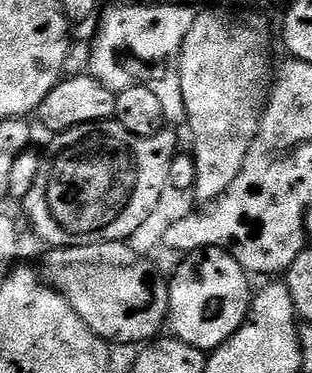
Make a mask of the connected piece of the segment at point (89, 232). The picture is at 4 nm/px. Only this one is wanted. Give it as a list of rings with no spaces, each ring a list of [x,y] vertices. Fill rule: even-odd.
[[[116,120],[97,121],[96,123],[88,123],[80,127],[72,127],[68,131],[57,134],[53,138],[54,141],[47,147],[46,153],[42,157],[42,166],[36,175],[36,183],[32,183],[32,191],[28,191],[28,195],[24,198],[26,205],[26,217],[30,220],[30,225],[34,228],[34,233],[40,240],[46,244],[46,247],[59,249],[60,247],[68,247],[69,245],[95,245],[96,243],[104,243],[105,241],[125,241],[131,240],[133,233],[138,233],[146,225],[146,220],[153,215],[158,209],[158,204],[162,201],[162,196],[168,193],[170,180],[168,179],[168,167],[172,167],[172,159],[180,151],[178,145],[178,137],[174,133],[175,130],[170,127],[164,127],[156,135],[151,137],[141,137],[140,135],[132,135],[132,131],[128,131],[124,127],[120,127],[120,123]]]

